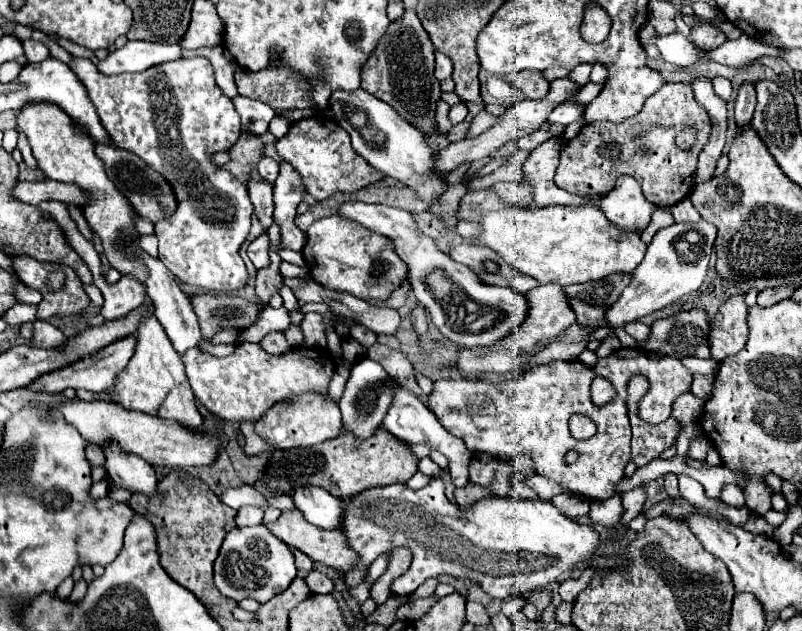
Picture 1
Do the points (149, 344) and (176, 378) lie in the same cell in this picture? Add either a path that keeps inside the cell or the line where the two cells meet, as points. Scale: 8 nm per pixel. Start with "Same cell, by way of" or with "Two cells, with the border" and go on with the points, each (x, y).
Same cell, by way of (163, 351)

